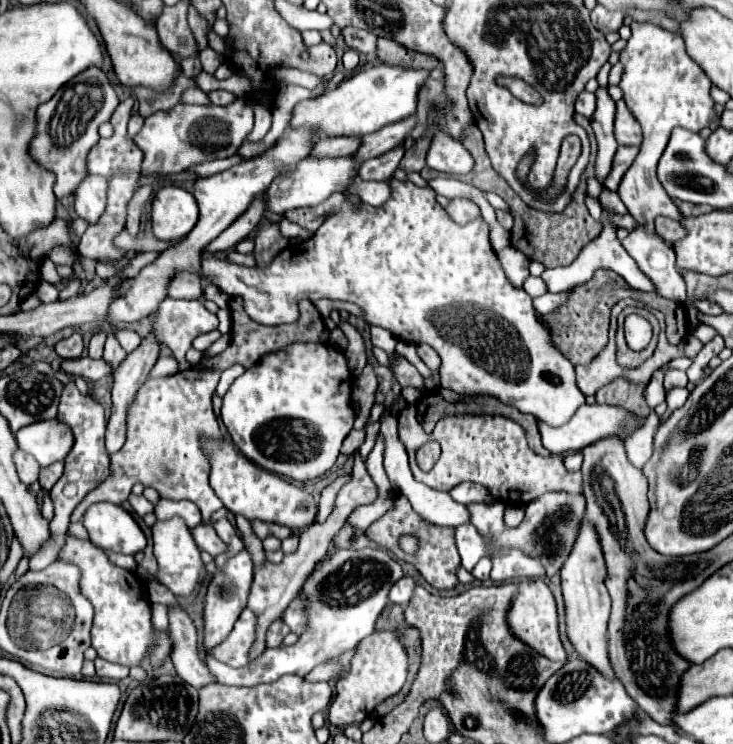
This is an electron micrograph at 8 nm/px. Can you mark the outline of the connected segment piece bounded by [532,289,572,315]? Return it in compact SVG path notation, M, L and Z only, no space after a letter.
M570 289L570 291L562 291L562 293L546 293L546 295L538 297L538 299L534 299L532 303L534 303L534 307L538 309L538 313L548 315L548 313L556 311L558 307L562 307L562 305L568 301L570 293L572 293L572 289Z

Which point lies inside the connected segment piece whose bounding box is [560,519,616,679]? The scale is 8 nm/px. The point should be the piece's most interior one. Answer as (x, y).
(587, 603)

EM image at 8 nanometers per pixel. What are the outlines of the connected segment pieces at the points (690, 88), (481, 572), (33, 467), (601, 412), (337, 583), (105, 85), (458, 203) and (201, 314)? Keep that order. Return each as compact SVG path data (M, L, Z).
M634 21L630 29L632 37L628 39L626 49L620 53L620 63L624 65L620 89L624 91L626 107L642 127L644 141L622 183L636 183L636 205L654 205L654 217L668 215L671 219L680 220L678 207L656 179L656 165L674 127L700 131L710 125L714 117L710 79L702 67L686 53L682 37L664 31L648 21Z
M482 557L478 561L478 565L472 569L472 575L478 579L478 581L488 581L490 579L490 569L492 569L492 561L488 557Z
M16 449L16 451L14 451L14 463L16 463L16 471L18 471L18 477L20 477L22 483L30 485L30 483L38 481L40 465L38 465L38 461L34 461L34 457L30 457L26 451Z
M580 405L574 413L574 417L566 423L566 425L560 425L560 427L550 427L546 425L544 421L538 421L538 429L540 429L540 435L542 435L542 445L550 451L550 453L556 453L560 455L562 451L568 451L568 449L582 449L586 445L590 445L592 441L598 441L602 437L608 437L608 435L618 435L618 437L626 437L624 429L622 429L622 423L626 421L626 417L632 417L630 411L622 409L622 407L610 407L610 405Z
M378 549L360 551L336 551L320 559L314 573L304 583L302 595L306 597L306 633L290 647L266 649L262 657L252 661L252 665L242 669L232 669L214 657L206 655L206 665L218 683L224 685L260 685L272 683L282 675L308 675L316 665L340 657L342 653L354 649L364 637L374 633L378 615L388 603L390 587L402 577L400 565L386 553Z
M90 67L58 89L58 93L38 107L38 133L30 145L30 155L46 169L56 173L54 193L58 199L74 193L88 177L86 157L98 143L98 127L108 121L118 107L118 95L100 67Z
M452 199L450 205L446 207L446 211L458 225L466 225L466 223L474 221L474 217L480 217L478 205L468 199Z
M164 299L158 307L158 317L154 329L160 337L160 343L166 345L178 359L182 369L188 369L184 359L194 337L208 333L218 327L218 317L210 313L200 301L186 299Z

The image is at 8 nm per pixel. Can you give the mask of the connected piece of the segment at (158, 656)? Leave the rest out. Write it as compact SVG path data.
M68 535L68 541L60 553L60 559L70 561L80 567L82 571L82 593L94 605L94 627L92 627L92 647L96 649L98 657L120 663L126 667L136 667L140 661L150 655L152 667L160 667L164 659L170 655L170 637L166 631L158 633L152 627L152 611L150 603L144 599L138 579L126 571L116 567L108 561L102 549L92 545L90 541L80 541Z

